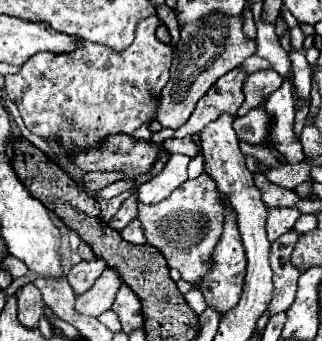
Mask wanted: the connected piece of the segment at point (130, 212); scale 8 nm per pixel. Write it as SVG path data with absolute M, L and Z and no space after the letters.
M134 192L130 198L126 198L126 200L122 202L120 210L116 212L116 216L112 218L112 224L110 224L114 230L122 230L122 228L124 228L128 222L132 222L132 220L136 218L136 214L138 214L136 200L138 200L138 194Z

